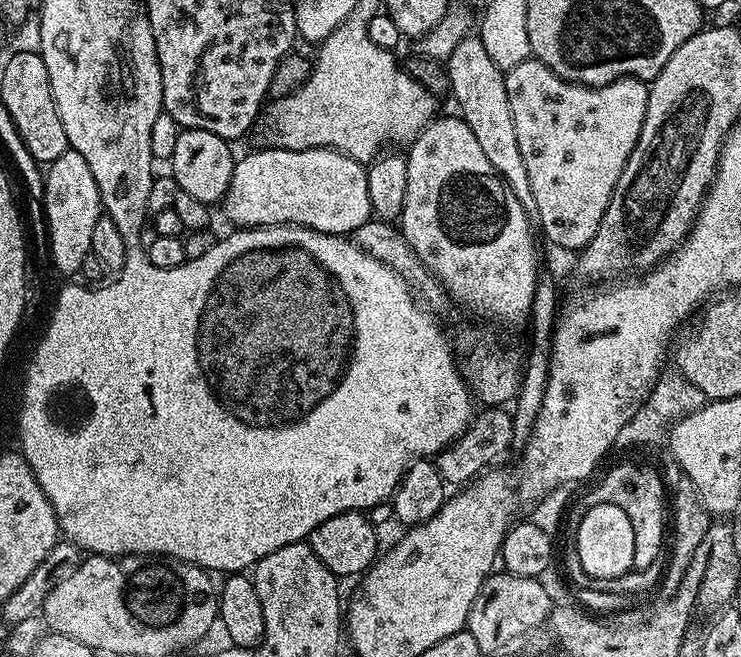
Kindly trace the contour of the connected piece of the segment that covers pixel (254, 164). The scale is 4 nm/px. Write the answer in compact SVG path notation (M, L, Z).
M264 146L261 149L261 152L252 152L236 160L230 186L222 201L225 214L236 223L233 225L240 228L264 228L268 224L297 224L324 232L327 236L347 237L373 219L370 193L367 190L368 168L345 152L335 152L332 148L286 150Z

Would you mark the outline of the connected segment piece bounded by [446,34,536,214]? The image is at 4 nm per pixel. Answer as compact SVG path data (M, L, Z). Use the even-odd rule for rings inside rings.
M470 34L446 61L447 87L456 99L459 115L470 126L482 154L486 154L490 166L503 178L506 186L514 190L514 198L522 202L525 212L535 213L534 190L530 190L530 178L526 175L526 162L522 162L522 150L518 150L518 134L514 134L514 118L510 114L510 102L506 98L504 72L494 62L489 45L479 35Z

